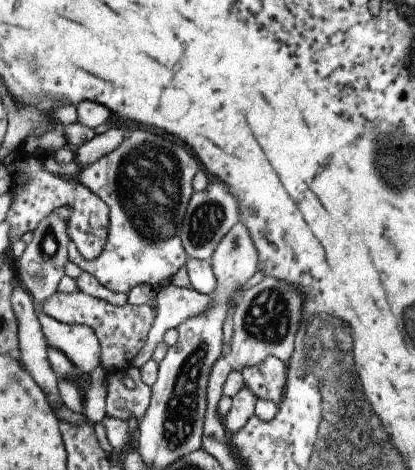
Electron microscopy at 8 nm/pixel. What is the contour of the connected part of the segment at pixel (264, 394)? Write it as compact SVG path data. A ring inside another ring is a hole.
M268 356L260 364L246 366L240 372L244 378L244 386L248 386L258 400L268 400L278 406L278 402L284 398L288 366L280 358Z

